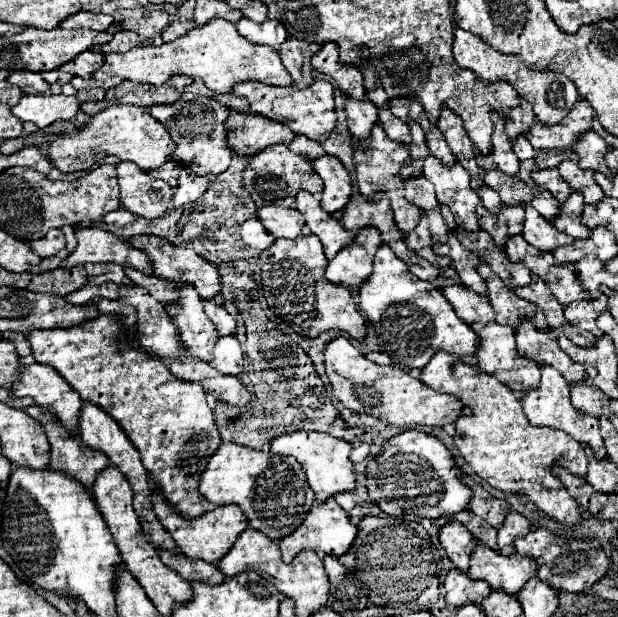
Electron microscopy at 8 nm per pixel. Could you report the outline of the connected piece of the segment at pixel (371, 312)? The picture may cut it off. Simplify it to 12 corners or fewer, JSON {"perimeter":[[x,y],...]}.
{"perimeter":[[387,243],[359,285],[381,353],[423,369],[475,331]]}

